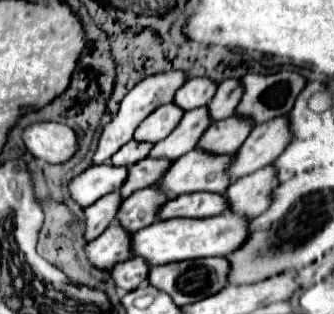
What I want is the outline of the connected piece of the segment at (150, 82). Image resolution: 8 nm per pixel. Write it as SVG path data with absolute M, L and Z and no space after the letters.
M167 70L167 72L159 72L159 74L153 74L153 76L147 76L143 78L139 84L135 84L131 88L131 92L123 98L121 102L121 108L119 108L119 114L103 128L103 134L99 138L99 148L95 152L95 158L93 158L93 164L103 164L105 160L109 160L123 144L127 144L129 140L133 140L133 132L135 128L159 106L163 104L171 104L173 102L173 96L175 92L187 82L187 72L183 70Z

